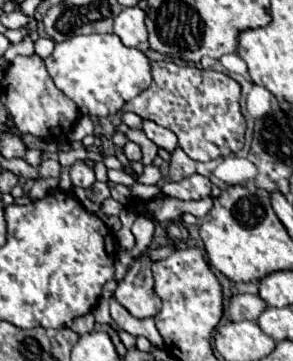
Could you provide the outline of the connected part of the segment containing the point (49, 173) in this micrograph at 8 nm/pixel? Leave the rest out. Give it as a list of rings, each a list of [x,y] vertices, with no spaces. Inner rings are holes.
[[[46,159],[40,163],[38,173],[40,173],[40,177],[58,177],[60,175],[60,163]]]

